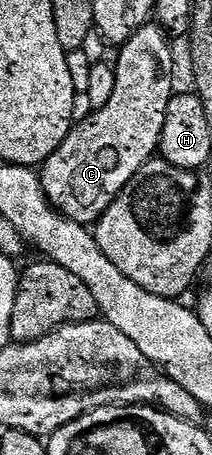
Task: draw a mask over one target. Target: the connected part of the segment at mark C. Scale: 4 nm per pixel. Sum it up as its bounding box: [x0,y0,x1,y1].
[40,23,176,227]

